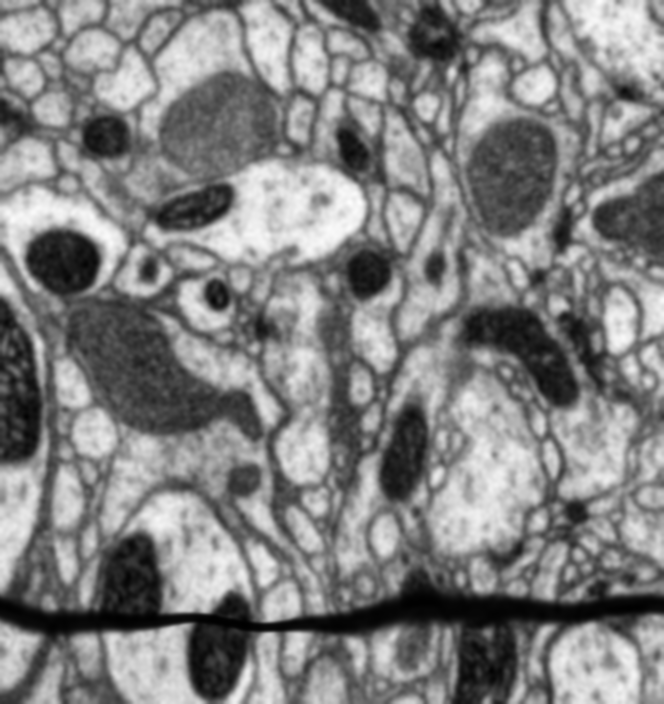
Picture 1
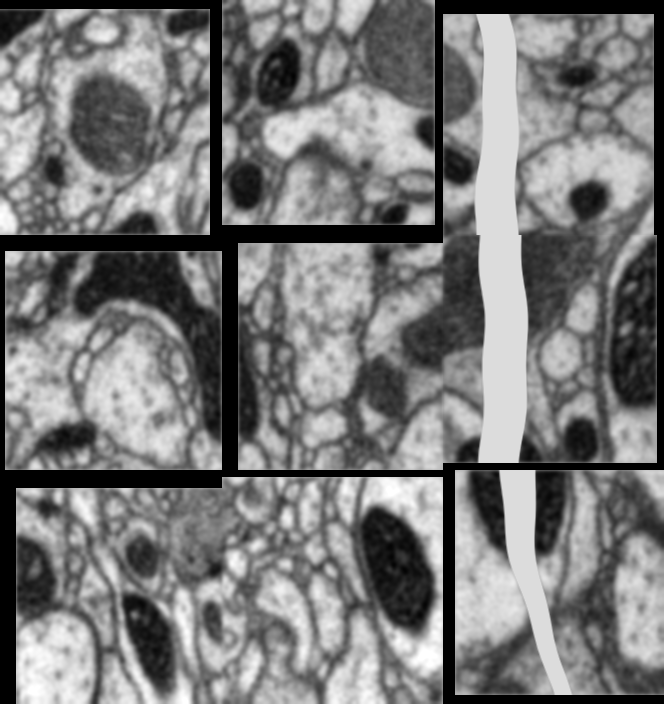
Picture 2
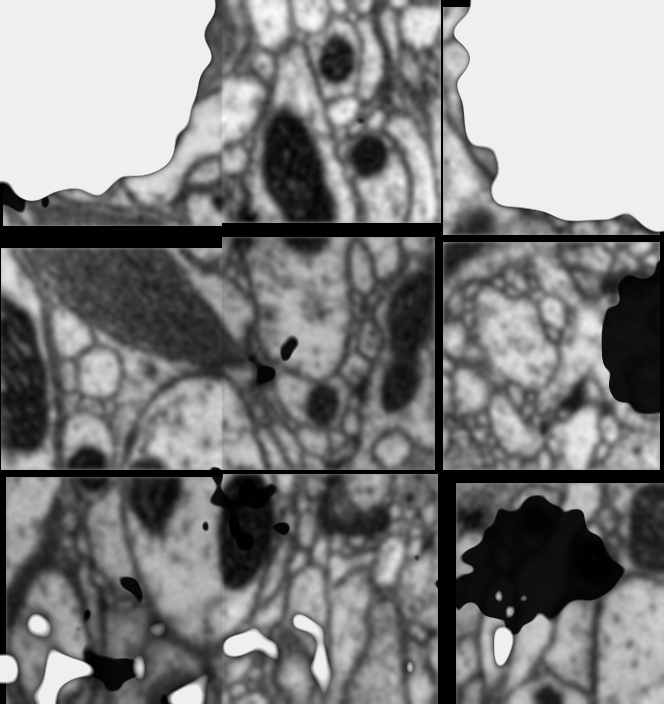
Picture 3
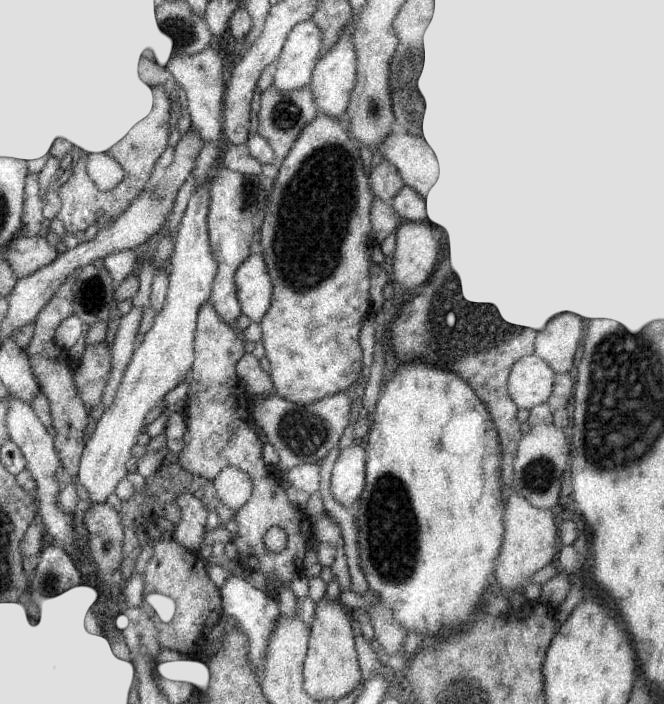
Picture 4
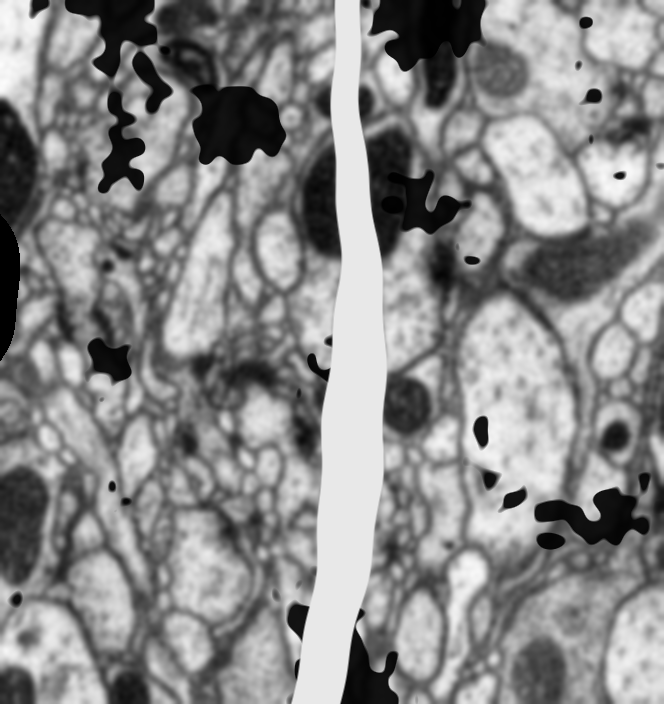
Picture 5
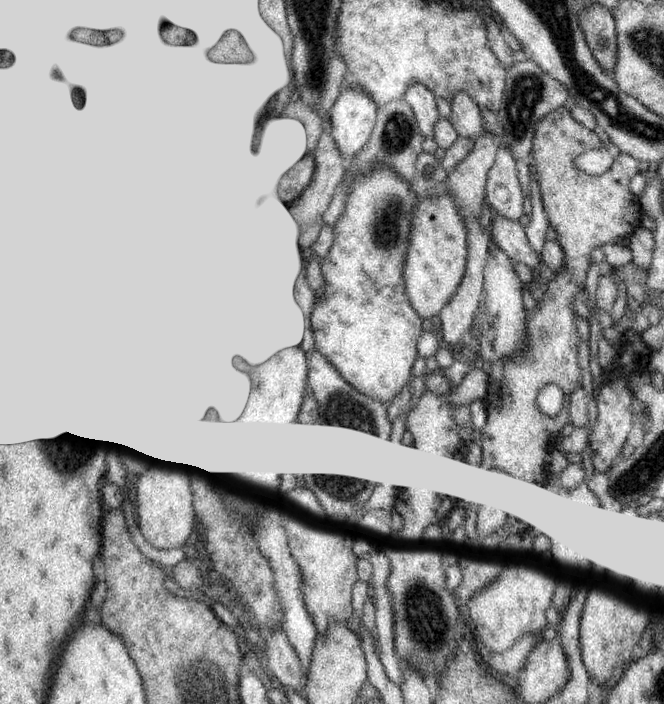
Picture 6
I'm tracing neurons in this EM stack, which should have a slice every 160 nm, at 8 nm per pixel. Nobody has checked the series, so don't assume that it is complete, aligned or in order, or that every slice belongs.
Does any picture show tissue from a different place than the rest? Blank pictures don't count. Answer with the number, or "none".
none

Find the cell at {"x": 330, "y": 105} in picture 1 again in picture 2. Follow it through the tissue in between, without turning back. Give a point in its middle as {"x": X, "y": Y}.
{"x": 280, "y": 75}

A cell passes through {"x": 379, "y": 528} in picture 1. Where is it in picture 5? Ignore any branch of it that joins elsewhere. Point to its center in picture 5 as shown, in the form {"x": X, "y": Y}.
{"x": 268, "y": 469}

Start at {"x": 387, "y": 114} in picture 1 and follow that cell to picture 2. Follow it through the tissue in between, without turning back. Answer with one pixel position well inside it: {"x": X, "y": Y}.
{"x": 155, "y": 267}

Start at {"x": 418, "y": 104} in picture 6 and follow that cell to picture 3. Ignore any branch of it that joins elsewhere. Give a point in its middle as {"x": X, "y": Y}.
{"x": 310, "y": 11}

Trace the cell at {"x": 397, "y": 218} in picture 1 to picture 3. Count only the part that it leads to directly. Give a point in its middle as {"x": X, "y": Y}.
{"x": 425, "y": 204}

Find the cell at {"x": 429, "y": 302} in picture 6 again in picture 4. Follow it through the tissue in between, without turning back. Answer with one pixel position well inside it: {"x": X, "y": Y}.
{"x": 254, "y": 285}

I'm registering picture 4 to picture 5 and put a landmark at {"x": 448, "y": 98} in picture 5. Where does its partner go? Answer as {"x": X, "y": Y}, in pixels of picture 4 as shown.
{"x": 374, "y": 130}

